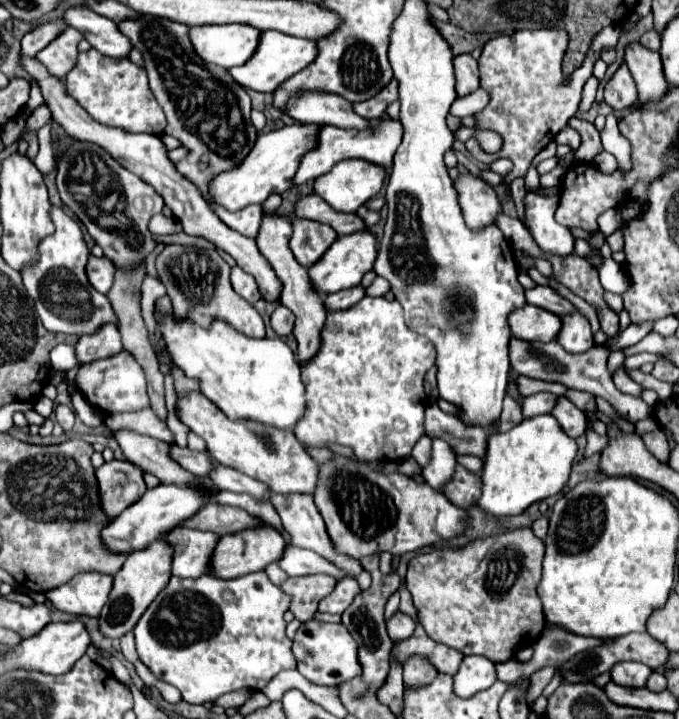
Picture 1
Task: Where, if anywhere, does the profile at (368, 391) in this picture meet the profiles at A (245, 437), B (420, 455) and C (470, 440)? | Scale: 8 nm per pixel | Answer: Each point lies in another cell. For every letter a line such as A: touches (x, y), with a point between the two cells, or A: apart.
A: touches (298, 440)
B: touches (415, 444)
C: touches (424, 418)

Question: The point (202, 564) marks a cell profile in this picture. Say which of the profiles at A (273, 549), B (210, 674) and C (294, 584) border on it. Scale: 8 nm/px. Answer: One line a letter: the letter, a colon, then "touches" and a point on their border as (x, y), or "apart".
A: touches (212, 554)
B: touches (190, 577)
C: apart

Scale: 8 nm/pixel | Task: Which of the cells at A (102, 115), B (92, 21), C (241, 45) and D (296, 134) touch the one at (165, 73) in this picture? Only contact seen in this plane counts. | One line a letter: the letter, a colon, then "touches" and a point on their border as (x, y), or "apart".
A: touches (155, 99)
B: touches (126, 35)
C: touches (200, 56)
D: touches (230, 170)

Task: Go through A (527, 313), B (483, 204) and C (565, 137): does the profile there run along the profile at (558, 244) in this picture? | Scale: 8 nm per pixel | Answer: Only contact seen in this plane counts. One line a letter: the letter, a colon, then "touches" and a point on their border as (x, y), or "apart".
A: apart
B: apart
C: apart

